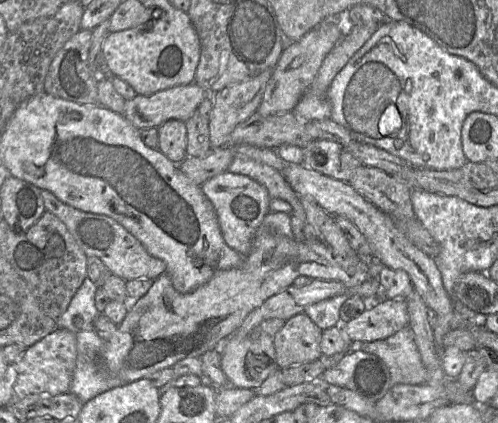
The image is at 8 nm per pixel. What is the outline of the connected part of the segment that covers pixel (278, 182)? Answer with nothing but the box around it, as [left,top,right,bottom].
[228,152,306,220]

